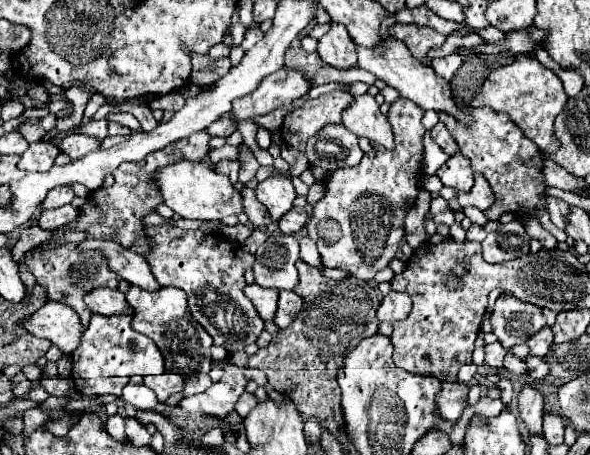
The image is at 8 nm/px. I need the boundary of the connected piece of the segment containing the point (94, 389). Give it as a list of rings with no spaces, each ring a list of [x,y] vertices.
[[[92,315],[90,317],[90,325],[88,329],[84,331],[82,335],[82,343],[80,347],[72,353],[72,359],[74,359],[74,369],[72,369],[72,379],[76,383],[76,389],[82,393],[82,395],[90,395],[90,393],[100,393],[100,395],[106,395],[106,393],[112,393],[118,397],[118,387],[122,389],[122,385],[118,385],[118,381],[110,381],[114,377],[118,379],[128,379],[132,375],[162,375],[164,373],[164,359],[162,359],[162,353],[160,349],[154,345],[152,339],[136,333],[132,327],[130,327],[130,317],[128,315],[112,315],[112,317],[104,317],[104,315]]]

